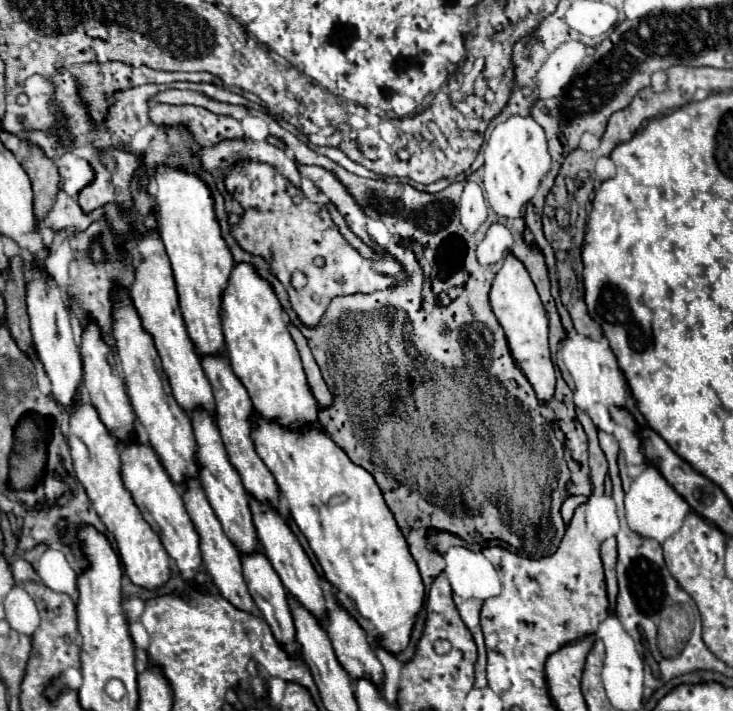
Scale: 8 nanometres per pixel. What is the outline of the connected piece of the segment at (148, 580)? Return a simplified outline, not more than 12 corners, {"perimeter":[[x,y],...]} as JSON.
{"perimeter":[[70,406],[68,446],[126,574],[154,590],[168,552],[120,480],[116,436],[96,408]]}

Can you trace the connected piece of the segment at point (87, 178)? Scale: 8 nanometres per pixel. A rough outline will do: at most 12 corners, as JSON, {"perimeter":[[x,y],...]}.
{"perimeter":[[72,150],[56,164],[62,190],[78,198],[94,180],[94,168]]}

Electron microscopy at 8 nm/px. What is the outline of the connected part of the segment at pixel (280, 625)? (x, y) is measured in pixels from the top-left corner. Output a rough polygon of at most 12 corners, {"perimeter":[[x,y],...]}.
{"perimeter":[[264,550],[240,554],[244,580],[276,640],[300,656],[288,596]]}

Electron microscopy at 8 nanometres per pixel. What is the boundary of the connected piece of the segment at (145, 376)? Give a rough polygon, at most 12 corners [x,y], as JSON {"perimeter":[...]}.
{"perimeter":[[110,292],[132,410],[172,482],[196,476],[178,406],[130,294]]}

